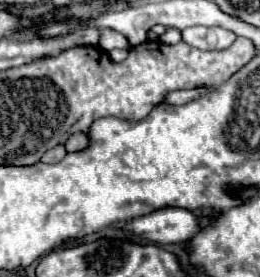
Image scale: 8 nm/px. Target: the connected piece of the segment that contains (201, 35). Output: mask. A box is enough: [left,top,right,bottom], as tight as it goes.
[181,25,237,51]

